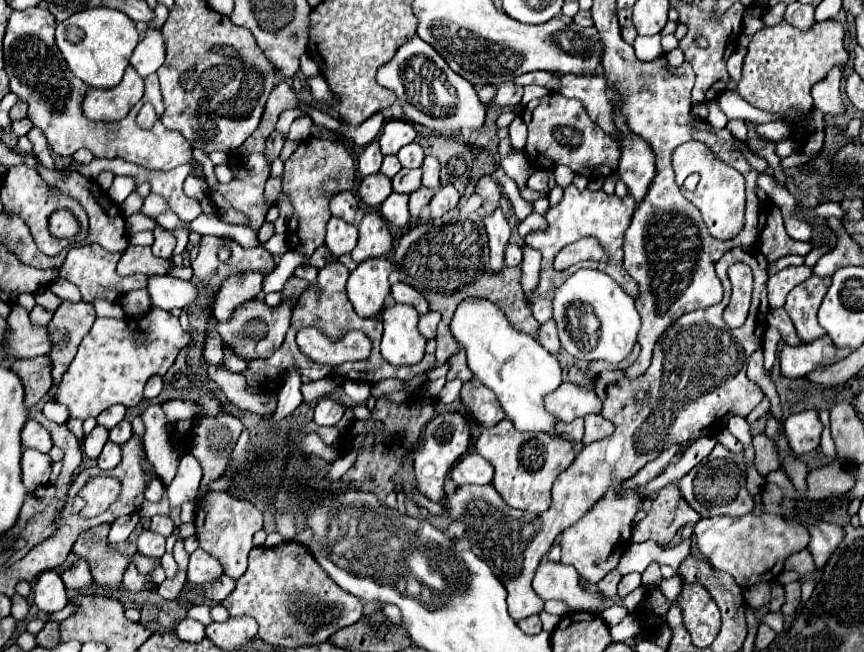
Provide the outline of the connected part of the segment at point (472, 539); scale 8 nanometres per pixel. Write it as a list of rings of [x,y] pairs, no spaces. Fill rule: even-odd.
[[[733,247],[719,259],[719,263],[715,263],[717,277],[725,289],[723,301],[719,305],[681,315],[671,327],[667,327],[655,343],[651,367],[645,375],[629,381],[625,373],[617,369],[601,371],[595,377],[595,391],[603,399],[601,415],[615,423],[617,429],[611,437],[585,445],[573,465],[557,477],[551,491],[553,501],[547,511],[535,515],[531,511],[513,509],[501,499],[493,485],[463,485],[457,487],[453,495],[445,495],[441,499],[447,515],[467,527],[467,539],[473,553],[479,555],[505,585],[509,593],[509,615],[515,621],[543,611],[543,599],[539,599],[531,587],[539,561],[551,549],[557,535],[581,519],[615,481],[631,479],[641,467],[653,461],[659,451],[697,437],[701,429],[713,425],[723,415],[731,413],[747,417],[759,405],[763,391],[747,379],[745,371],[749,357],[761,347],[763,333],[767,329],[767,265],[769,263],[759,247]],[[735,261],[743,261],[753,267],[751,305],[747,321],[739,329],[731,329],[721,321],[729,295],[727,267]],[[637,389],[647,391],[645,403],[635,403],[633,395]]]

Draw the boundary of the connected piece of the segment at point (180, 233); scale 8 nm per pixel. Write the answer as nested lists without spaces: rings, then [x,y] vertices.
[[[175,227],[173,229],[173,235],[175,235],[175,239],[177,239],[177,247],[175,247],[175,251],[173,253],[183,253],[185,251],[185,247],[187,247],[187,237],[189,237],[189,229],[187,227]]]

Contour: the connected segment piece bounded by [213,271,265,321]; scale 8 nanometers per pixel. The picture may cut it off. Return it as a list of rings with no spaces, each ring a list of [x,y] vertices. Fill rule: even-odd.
[[[247,271],[243,275],[233,275],[223,281],[223,287],[219,289],[219,295],[215,297],[213,315],[219,321],[229,319],[235,307],[239,307],[245,301],[255,299],[255,295],[263,287],[265,275],[259,275],[259,271]]]

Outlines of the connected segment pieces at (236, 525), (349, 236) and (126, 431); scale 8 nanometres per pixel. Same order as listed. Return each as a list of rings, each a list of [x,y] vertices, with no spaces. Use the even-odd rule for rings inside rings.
[[[207,493],[205,503],[199,505],[197,519],[197,541],[203,551],[219,559],[225,569],[225,575],[231,579],[239,579],[247,569],[247,555],[253,549],[253,535],[263,527],[263,515],[249,501],[241,501],[229,493]]]
[[[331,217],[329,225],[327,225],[325,245],[331,251],[331,255],[335,255],[335,257],[351,253],[353,247],[357,245],[357,227],[351,223],[345,223],[339,217]]]
[[[125,419],[109,431],[109,441],[117,443],[117,445],[123,445],[125,441],[129,441],[129,437],[131,437],[131,423]]]

